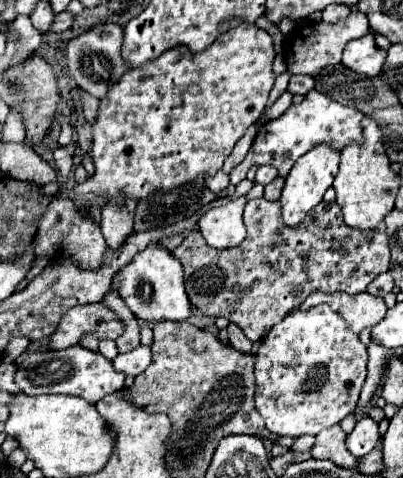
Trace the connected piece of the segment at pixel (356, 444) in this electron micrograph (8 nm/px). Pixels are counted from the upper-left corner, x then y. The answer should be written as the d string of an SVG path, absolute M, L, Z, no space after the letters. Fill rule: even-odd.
M364 416L356 422L354 430L346 436L346 446L348 446L352 456L362 458L364 454L368 454L378 444L380 438L382 436L378 432L378 424L372 418Z

